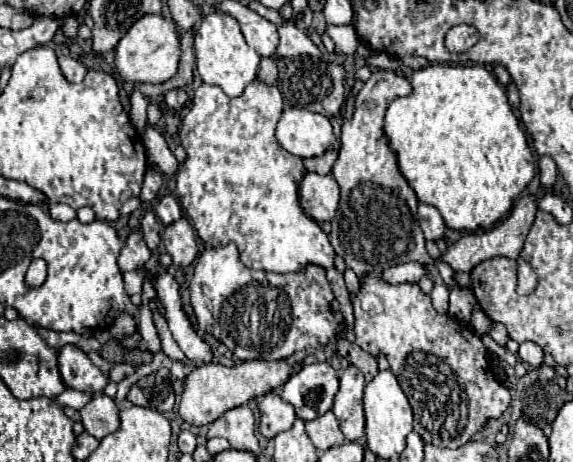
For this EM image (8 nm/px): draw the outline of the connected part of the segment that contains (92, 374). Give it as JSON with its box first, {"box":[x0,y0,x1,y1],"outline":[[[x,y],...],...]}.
{"box":[59,344,107,394],"outline":[[[67,344],[59,350],[59,372],[67,388],[73,390],[97,394],[107,386],[107,376],[101,372],[101,368],[97,368],[89,356],[73,344]]]}

